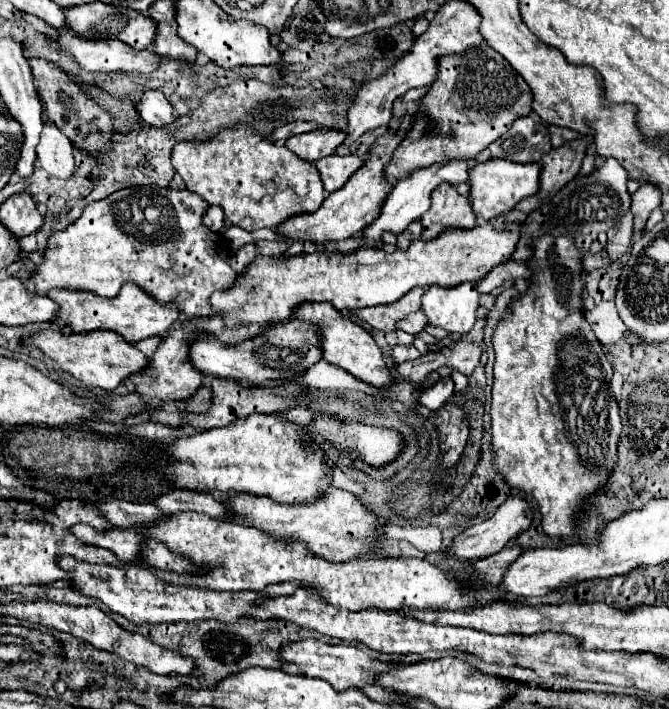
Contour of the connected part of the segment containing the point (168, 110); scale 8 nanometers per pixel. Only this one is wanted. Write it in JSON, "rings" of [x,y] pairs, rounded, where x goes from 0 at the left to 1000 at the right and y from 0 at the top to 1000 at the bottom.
{"rings":[[[218,127],[212,141],[206,144],[206,161],[209,166],[224,178],[251,178],[263,172],[263,158],[257,147],[248,141],[248,135],[239,127]]]}

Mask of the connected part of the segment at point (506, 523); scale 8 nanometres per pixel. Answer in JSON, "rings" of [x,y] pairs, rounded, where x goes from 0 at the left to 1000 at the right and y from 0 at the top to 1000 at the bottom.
{"rings":[[[762,700],[762,702],[738,722],[735,731],[720,733],[720,736],[709,739],[709,742],[697,745],[691,753],[685,753],[685,756],[676,762],[673,773],[670,773],[670,784],[682,784],[682,787],[688,787],[688,790],[703,790],[703,793],[717,790],[717,787],[729,787],[729,784],[735,784],[735,781],[747,779],[747,776],[759,767],[759,762],[771,759],[771,756],[774,756],[777,750],[783,750],[792,739],[795,739],[795,717],[792,717],[792,711],[789,711],[786,705],[780,705],[780,702],[774,702],[774,700]]]}

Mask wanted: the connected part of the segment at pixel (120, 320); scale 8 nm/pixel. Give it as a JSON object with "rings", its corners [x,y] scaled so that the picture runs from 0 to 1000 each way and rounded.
{"rings":[[[185,401],[179,415],[170,420],[152,420],[132,409],[102,409],[102,406],[78,406],[72,412],[87,429],[84,449],[93,449],[108,468],[135,468],[135,465],[167,465],[179,471],[194,485],[218,480],[224,474],[245,474],[251,471],[254,460],[266,451],[266,434],[254,434],[254,429],[230,429],[218,412],[206,412],[200,401]]]}

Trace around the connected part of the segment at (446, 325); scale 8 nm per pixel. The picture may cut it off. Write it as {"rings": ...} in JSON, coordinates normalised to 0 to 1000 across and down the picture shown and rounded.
{"rings":[[[709,398],[676,406],[643,403],[631,417],[631,437],[646,460],[658,460],[673,471],[697,471],[712,454],[714,409]]]}

